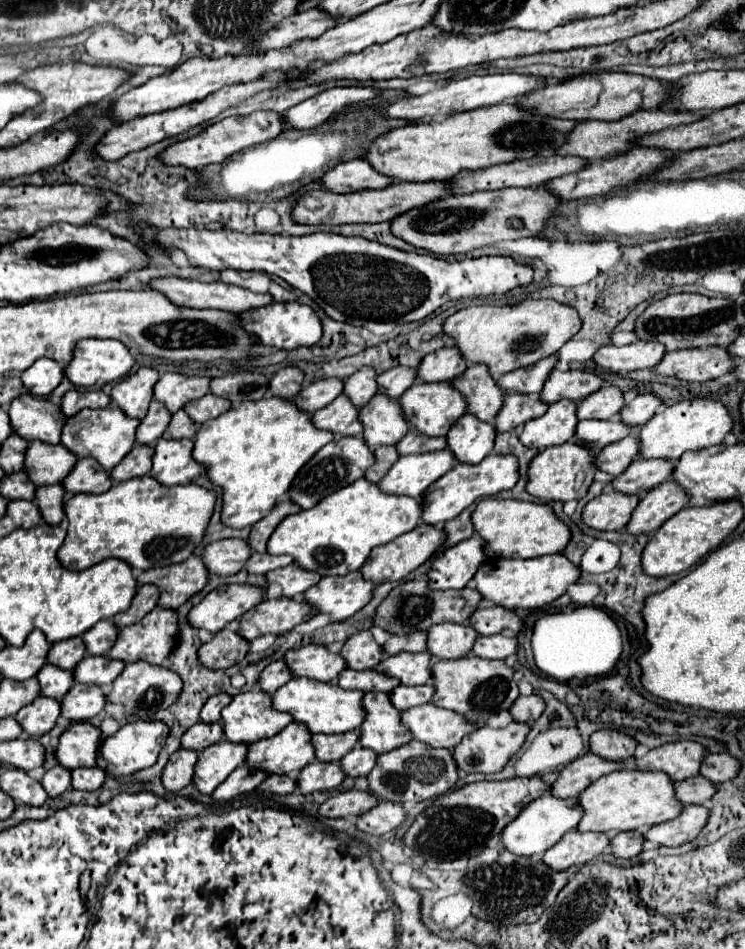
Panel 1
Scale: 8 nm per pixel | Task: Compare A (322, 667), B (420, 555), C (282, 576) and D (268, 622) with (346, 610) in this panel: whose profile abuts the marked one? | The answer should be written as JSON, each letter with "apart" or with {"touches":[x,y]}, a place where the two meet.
{"A":"apart","B":{"touches":[366,579]},"C":{"touches":[309,587]},"D":{"touches":[307,604]}}

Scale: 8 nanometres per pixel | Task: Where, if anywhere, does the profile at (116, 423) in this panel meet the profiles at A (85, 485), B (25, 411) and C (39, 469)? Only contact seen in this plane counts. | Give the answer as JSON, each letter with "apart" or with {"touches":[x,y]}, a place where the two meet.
{"A":{"touches":[96,461]},"B":{"touches":[61,429]},"C":{"touches":[68,450]}}

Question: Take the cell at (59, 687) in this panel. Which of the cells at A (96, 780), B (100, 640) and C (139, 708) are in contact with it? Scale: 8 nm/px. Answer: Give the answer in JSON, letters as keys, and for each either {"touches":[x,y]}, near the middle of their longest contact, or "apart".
{"A":"apart","B":"apart","C":"apart"}

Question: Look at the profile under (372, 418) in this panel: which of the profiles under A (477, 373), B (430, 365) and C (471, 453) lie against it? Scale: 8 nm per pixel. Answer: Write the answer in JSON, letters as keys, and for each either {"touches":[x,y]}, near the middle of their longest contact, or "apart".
{"A":"apart","B":"apart","C":"apart"}

